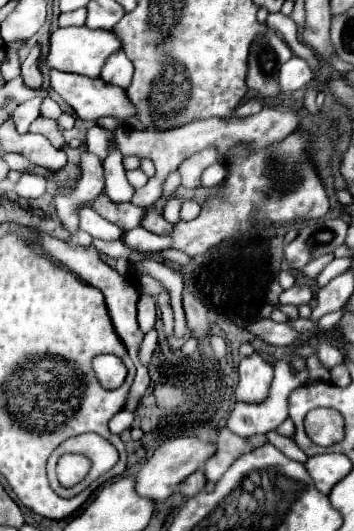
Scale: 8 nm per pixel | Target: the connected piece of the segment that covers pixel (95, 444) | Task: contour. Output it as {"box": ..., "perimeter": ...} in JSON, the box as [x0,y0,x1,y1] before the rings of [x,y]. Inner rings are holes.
{"box":[48,433,118,497],"perimeter":[[[86,433],[76,437],[70,437],[66,439],[60,447],[54,449],[54,453],[50,455],[48,459],[48,479],[50,479],[50,485],[52,489],[62,495],[62,497],[74,497],[78,493],[82,493],[92,481],[96,481],[100,475],[104,475],[108,469],[112,469],[118,461],[118,451],[114,449],[112,443],[108,443],[104,437],[96,435],[96,433]],[[64,453],[80,453],[84,457],[88,457],[92,461],[92,469],[88,473],[88,477],[78,483],[76,487],[70,487],[70,489],[64,489],[58,479],[56,479],[56,461],[64,455]]]}

